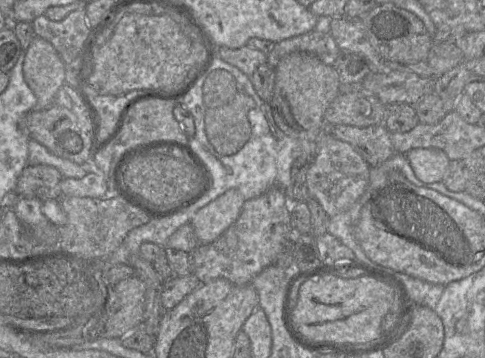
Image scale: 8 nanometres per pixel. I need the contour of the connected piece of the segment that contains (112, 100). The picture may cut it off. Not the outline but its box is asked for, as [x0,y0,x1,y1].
[89,90,143,147]

